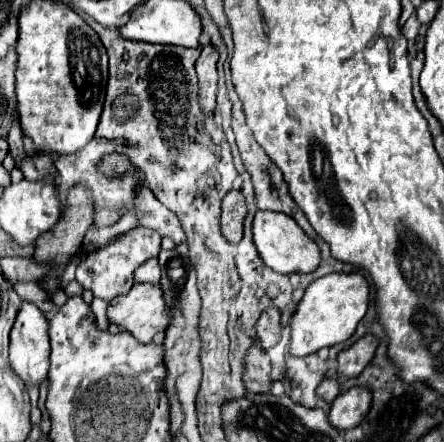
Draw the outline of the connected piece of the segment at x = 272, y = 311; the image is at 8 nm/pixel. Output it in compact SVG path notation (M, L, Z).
M269 308L269 312L263 312L259 322L257 322L257 336L259 344L263 350L269 350L279 342L281 336L281 322L279 322L281 312L277 308Z

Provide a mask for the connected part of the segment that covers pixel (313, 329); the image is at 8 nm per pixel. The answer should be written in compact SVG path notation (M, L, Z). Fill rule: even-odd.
M359 272L329 274L309 284L303 300L297 304L297 312L291 324L291 354L307 356L325 346L345 342L355 332L359 320L369 308L369 282Z

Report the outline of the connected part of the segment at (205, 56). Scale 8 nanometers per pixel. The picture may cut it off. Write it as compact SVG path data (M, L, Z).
M205 44L201 56L197 60L197 76L199 76L199 100L205 112L215 110L215 94L217 94L217 60L219 50L211 44Z

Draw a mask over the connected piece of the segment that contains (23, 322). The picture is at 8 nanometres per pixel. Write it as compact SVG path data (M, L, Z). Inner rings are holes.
M23 300L23 304L19 306L19 312L17 312L17 318L15 318L15 324L11 328L11 342L9 342L9 360L11 360L11 366L15 370L15 374L23 380L23 382L29 382L29 384L35 384L39 386L39 382L47 382L47 370L49 370L49 322L45 318L45 314L31 302Z

